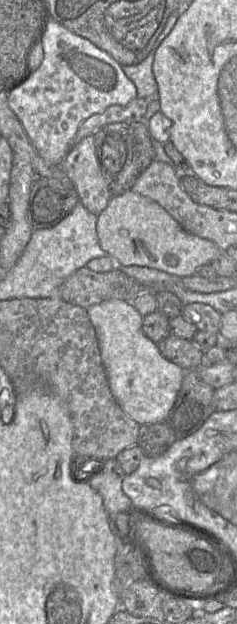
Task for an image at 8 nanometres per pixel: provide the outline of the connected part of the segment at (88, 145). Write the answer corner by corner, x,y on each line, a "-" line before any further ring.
93,135
74,143
60,166
73,182
79,202
88,211
99,215
105,210
112,195
102,175

